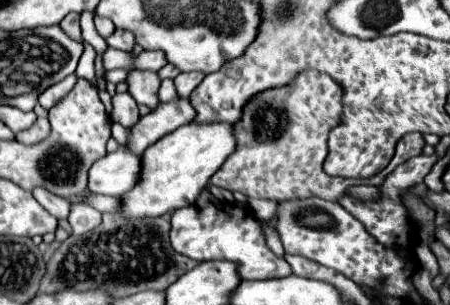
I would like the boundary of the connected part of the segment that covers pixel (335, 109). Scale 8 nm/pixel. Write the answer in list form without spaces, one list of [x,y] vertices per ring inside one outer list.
[[[317,69],[297,73],[297,77],[293,77],[293,81],[281,89],[267,89],[265,93],[253,95],[245,103],[241,121],[233,123],[237,149],[211,177],[211,185],[239,191],[251,199],[259,197],[273,201],[291,201],[321,197],[325,201],[339,201],[349,185],[381,185],[397,165],[421,153],[425,145],[423,135],[407,133],[397,143],[395,157],[381,173],[369,179],[341,179],[327,175],[321,165],[327,155],[327,135],[335,125],[339,125],[341,119],[341,99],[341,85]]]

